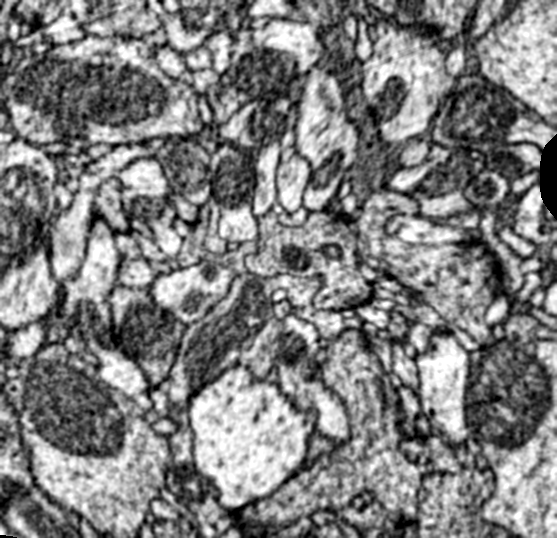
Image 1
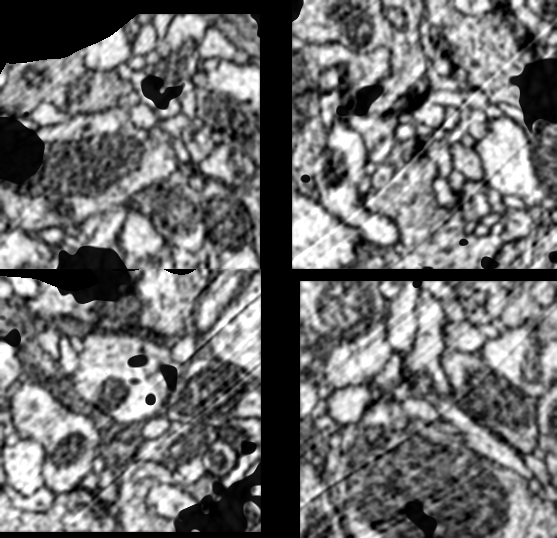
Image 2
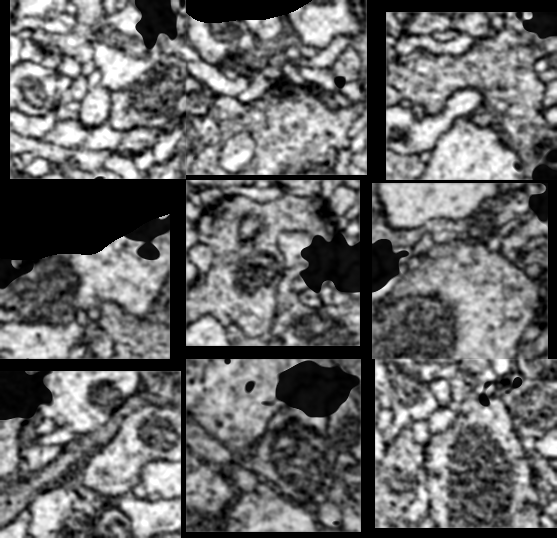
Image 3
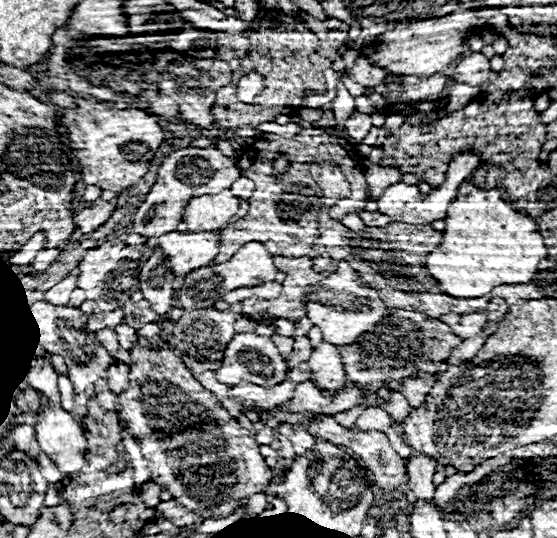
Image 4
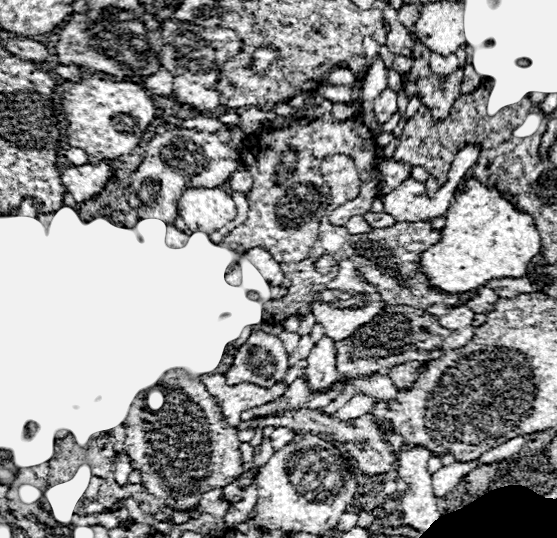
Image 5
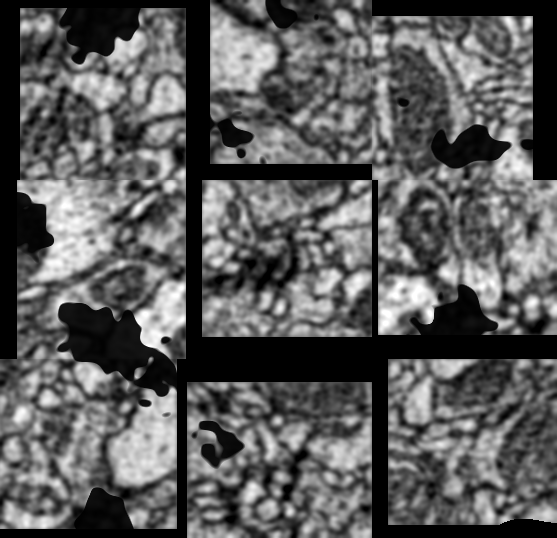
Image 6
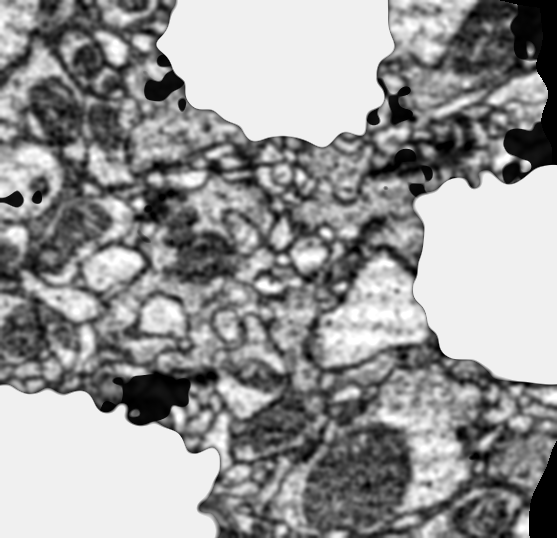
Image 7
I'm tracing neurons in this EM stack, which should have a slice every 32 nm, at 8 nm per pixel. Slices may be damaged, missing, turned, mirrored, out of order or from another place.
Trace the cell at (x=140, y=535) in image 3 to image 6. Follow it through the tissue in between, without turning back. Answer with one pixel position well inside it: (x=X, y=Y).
(x=103, y=92)

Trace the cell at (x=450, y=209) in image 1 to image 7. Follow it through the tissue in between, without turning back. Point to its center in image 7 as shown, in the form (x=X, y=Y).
(x=106, y=122)

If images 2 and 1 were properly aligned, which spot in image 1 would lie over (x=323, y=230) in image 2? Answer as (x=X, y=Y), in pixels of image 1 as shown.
(x=277, y=418)

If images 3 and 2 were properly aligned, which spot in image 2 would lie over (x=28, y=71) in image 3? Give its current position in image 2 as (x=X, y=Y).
(x=168, y=262)

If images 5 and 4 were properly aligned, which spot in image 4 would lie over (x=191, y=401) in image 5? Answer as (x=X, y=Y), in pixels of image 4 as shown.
(x=190, y=399)

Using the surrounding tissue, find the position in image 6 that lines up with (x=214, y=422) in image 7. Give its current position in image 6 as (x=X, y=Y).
(x=416, y=382)

